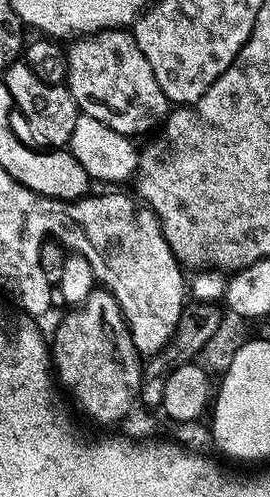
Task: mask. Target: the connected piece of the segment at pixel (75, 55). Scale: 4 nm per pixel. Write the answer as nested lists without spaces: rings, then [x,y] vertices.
[[[108,29],[105,33],[96,33],[76,40],[67,55],[67,90],[79,104],[82,116],[97,119],[97,123],[105,123],[113,131],[123,137],[138,138],[138,133],[147,133],[150,129],[158,130],[166,122],[173,106],[167,100],[165,91],[161,91],[161,83],[157,83],[157,75],[153,75],[153,67],[145,59],[141,47],[135,41],[134,32],[121,29]]]

